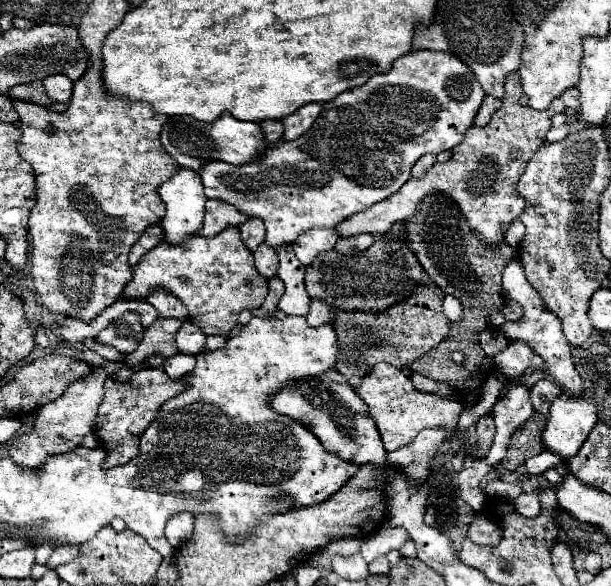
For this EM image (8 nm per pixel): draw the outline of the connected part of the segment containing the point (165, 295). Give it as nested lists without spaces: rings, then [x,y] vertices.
[[[154,288],[148,296],[146,302],[150,302],[162,318],[178,318],[178,320],[188,320],[188,310],[182,304],[180,298],[176,298],[172,292],[166,288]]]

